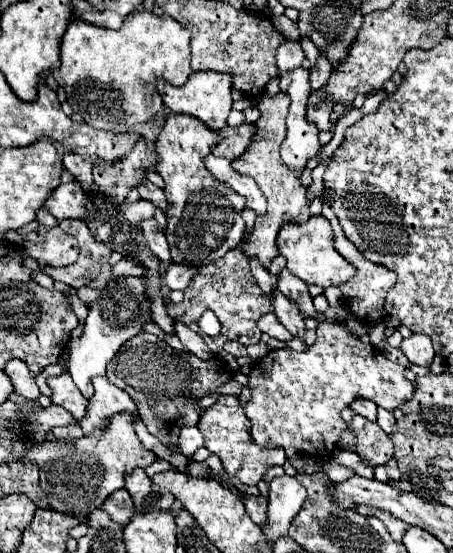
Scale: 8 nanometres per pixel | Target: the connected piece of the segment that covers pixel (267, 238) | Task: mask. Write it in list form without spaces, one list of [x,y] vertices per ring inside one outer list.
[[[282,92],[272,96],[272,98],[262,98],[258,102],[258,110],[260,110],[260,118],[256,122],[256,134],[248,146],[248,150],[244,150],[242,158],[236,158],[230,162],[232,170],[236,170],[238,174],[246,174],[246,176],[252,176],[266,202],[268,202],[268,208],[266,208],[266,214],[264,216],[258,216],[256,222],[254,222],[254,228],[252,232],[242,240],[242,244],[238,246],[240,250],[244,250],[244,254],[248,258],[258,258],[260,264],[268,270],[270,262],[280,254],[278,252],[278,246],[276,246],[276,236],[280,232],[280,228],[288,222],[306,222],[310,218],[310,202],[306,200],[306,188],[302,188],[300,184],[300,174],[294,174],[288,170],[288,166],[282,162],[280,158],[280,144],[286,136],[286,114],[288,114],[288,106],[290,106],[290,100],[288,96],[284,96]]]

